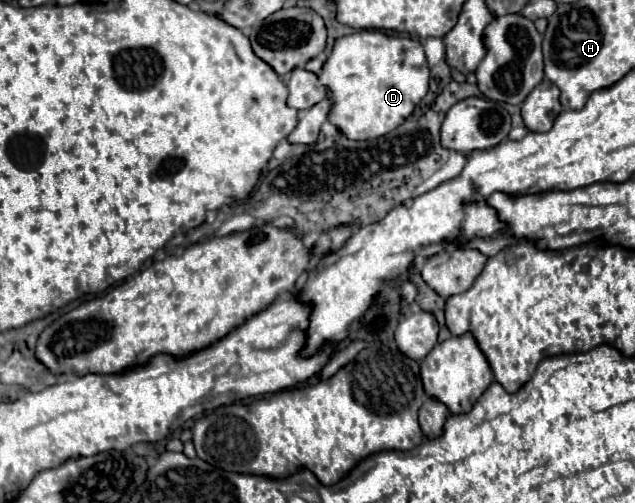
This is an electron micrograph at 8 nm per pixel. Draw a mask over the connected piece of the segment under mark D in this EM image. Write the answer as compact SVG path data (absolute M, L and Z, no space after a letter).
M357 31L335 41L333 51L319 73L319 81L329 89L331 111L327 121L333 123L349 139L375 139L391 133L411 115L415 105L429 89L429 67L421 41L385 35L383 31Z

